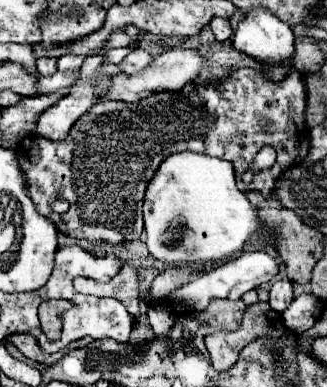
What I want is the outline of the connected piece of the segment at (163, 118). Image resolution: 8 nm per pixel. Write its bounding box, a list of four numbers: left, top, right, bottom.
[17,68,309,244]

